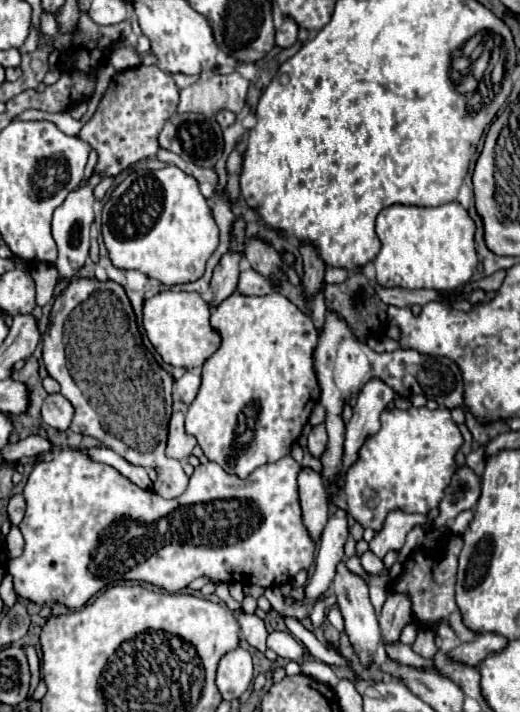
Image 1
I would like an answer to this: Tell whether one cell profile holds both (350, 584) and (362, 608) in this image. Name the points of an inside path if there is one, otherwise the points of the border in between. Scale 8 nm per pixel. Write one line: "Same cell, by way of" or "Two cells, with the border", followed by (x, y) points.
Same cell, by way of (354, 598)

